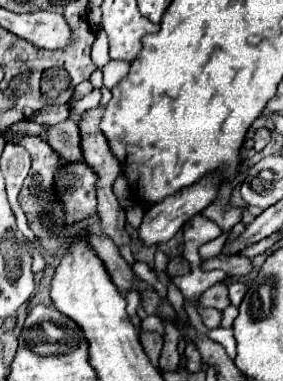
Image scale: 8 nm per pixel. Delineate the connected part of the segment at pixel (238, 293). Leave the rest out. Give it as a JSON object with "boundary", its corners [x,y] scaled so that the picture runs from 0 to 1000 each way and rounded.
{"boundary":[[[820,740],[813,751],[806,751],[806,766],[813,766],[813,793],[827,798],[827,803],[848,803],[848,793],[855,793],[855,782],[862,782],[862,772],[869,772],[869,740]]]}

